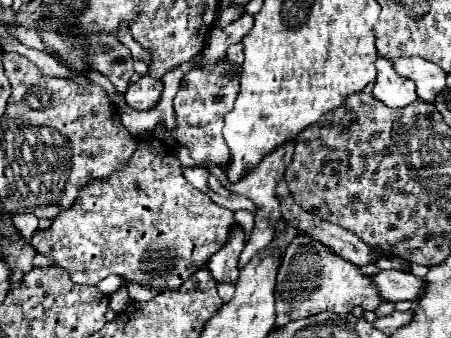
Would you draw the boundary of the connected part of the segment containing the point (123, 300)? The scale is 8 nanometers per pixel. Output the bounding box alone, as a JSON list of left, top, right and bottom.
[109,283,131,313]

